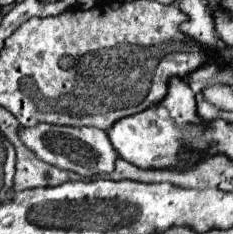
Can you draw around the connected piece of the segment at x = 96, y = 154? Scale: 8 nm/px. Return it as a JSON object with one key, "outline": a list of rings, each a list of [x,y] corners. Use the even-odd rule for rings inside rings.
{"outline":[[[37,124],[33,128],[21,128],[19,130],[21,140],[35,152],[37,158],[45,160],[47,164],[53,164],[63,170],[77,172],[85,178],[95,174],[111,174],[115,170],[115,160],[119,158],[117,150],[109,142],[107,132],[97,128],[71,128],[71,126],[49,126],[49,124]]]}

